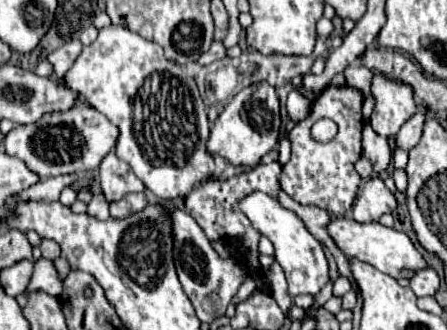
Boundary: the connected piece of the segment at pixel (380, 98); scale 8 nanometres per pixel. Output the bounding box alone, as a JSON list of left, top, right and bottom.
[370,74,416,138]

